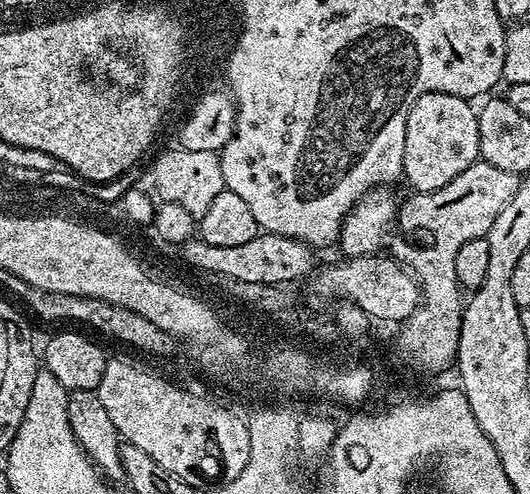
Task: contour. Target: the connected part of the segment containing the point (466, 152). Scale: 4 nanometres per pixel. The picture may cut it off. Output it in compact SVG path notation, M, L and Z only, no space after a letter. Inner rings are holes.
M430 92L421 94L417 102L409 110L409 122L405 126L405 158L403 159L404 181L408 180L416 192L428 192L445 186L445 182L453 182L461 170L469 170L471 164L480 159L479 154L479 117L476 109L470 108L468 101L461 96Z

